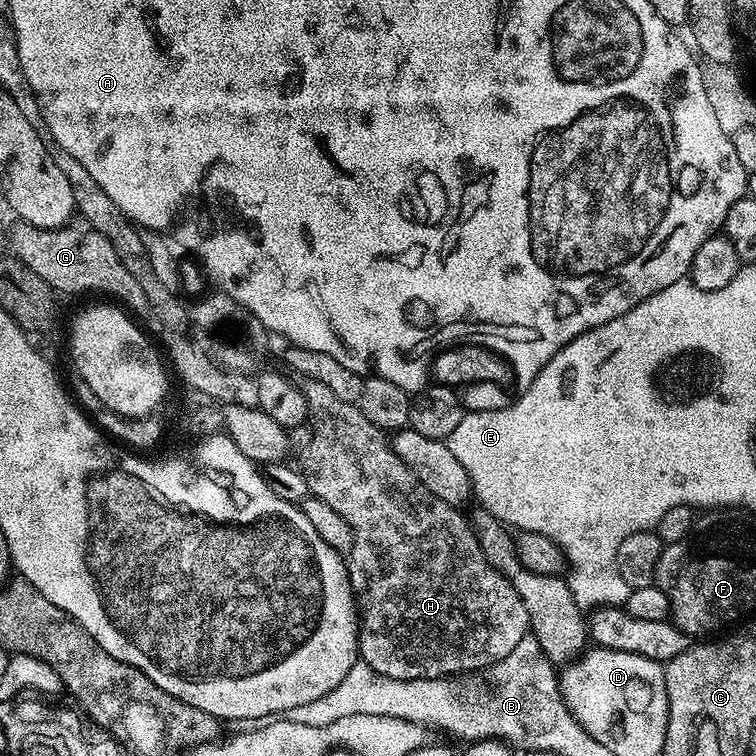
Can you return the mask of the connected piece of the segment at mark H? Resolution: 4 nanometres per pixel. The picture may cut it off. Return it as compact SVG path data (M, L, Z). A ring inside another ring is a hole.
M314 378L301 379L299 386L308 407L306 422L312 428L310 446L306 446L302 450L301 456L304 457L301 458L300 464L298 463L299 471L304 474L304 481L309 493L322 498L322 502L326 502L326 506L338 510L338 514L342 514L342 518L346 518L346 522L354 534L354 546L347 557L346 567L348 580L352 584L352 594L356 598L360 621L359 659L376 670L378 674L385 675L387 678L438 679L440 677L459 677L461 674L476 674L480 672L479 668L487 670L506 658L510 654L510 650L514 646L518 646L524 636L529 635L526 606L522 606L522 598L518 598L518 590L514 590L511 582L498 570L494 570L494 566L490 566L490 562L486 562L486 554L482 554L482 546L478 542L475 530L472 529L469 517L461 509L450 506L446 502L442 502L442 498L430 494L430 490L426 490L426 486L422 486L422 482L418 482L418 478L414 478L414 474L406 466L406 462L402 462L402 458L392 449L391 439L386 435L385 429L374 426L374 422L370 422L370 418L366 418L366 414L362 414L359 404L342 402L342 398L337 398L323 382L314 382Z

